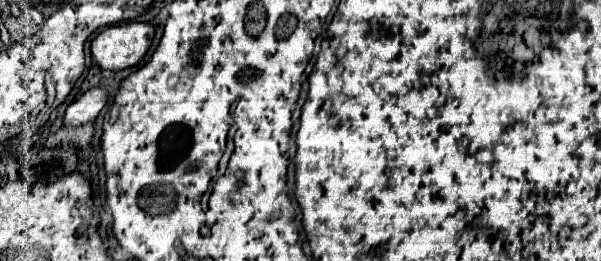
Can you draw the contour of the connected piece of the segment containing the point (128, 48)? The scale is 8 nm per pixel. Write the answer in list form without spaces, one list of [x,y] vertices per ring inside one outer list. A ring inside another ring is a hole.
[[[125,22],[109,26],[91,42],[91,54],[103,70],[123,70],[141,62],[155,36],[155,28],[145,22]]]

